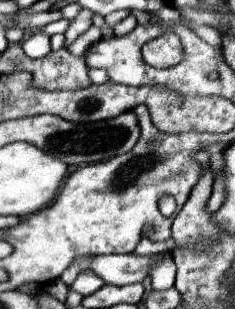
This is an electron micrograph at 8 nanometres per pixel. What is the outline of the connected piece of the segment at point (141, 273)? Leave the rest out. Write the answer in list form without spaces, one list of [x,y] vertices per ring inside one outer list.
[[[107,254],[107,256],[81,256],[67,268],[67,272],[61,274],[61,280],[71,286],[71,282],[77,278],[77,274],[89,270],[103,278],[105,284],[133,284],[143,282],[143,278],[149,274],[149,262],[151,256],[137,256],[137,254]]]

